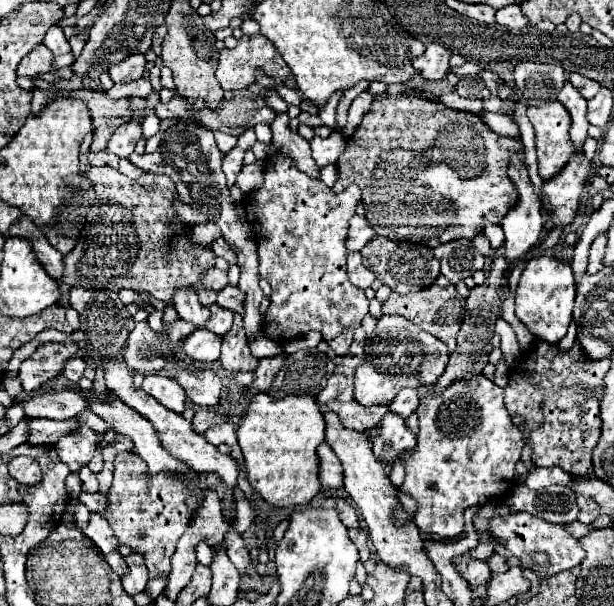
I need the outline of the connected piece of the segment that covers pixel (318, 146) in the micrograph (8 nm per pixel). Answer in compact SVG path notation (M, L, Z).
M332 131L332 135L326 137L326 139L322 139L322 137L316 135L310 145L312 145L312 157L314 157L314 161L322 167L322 165L338 161L338 157L342 155L342 151L346 147L346 137L340 131Z

